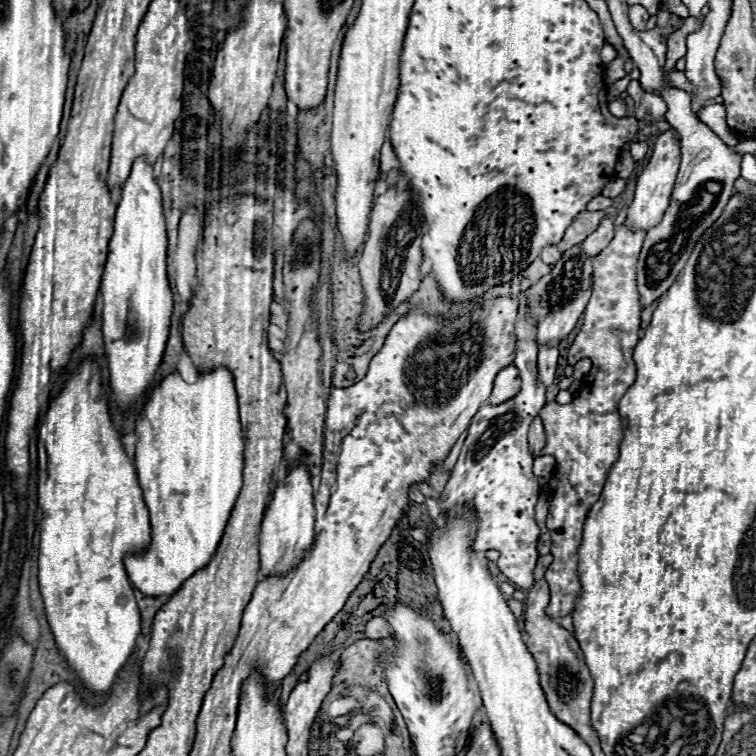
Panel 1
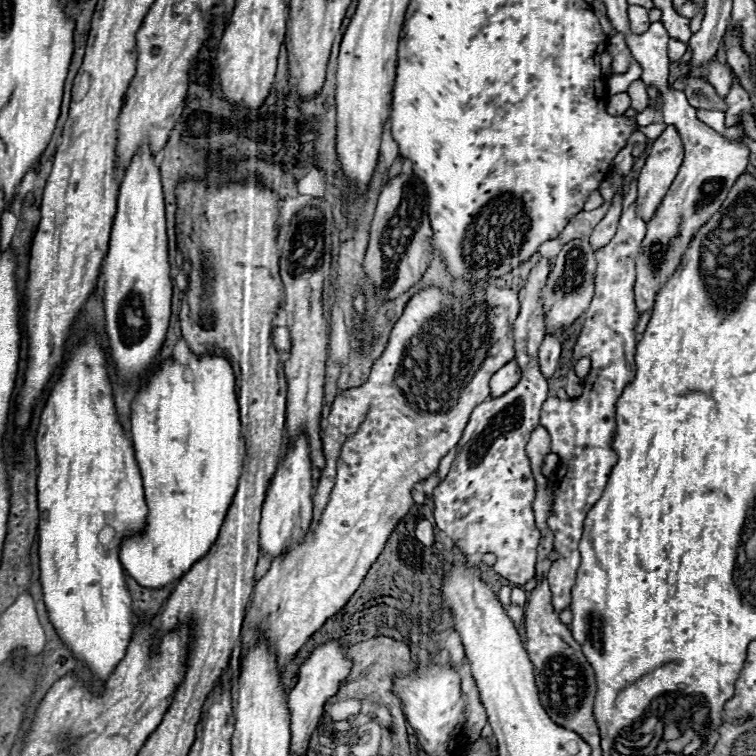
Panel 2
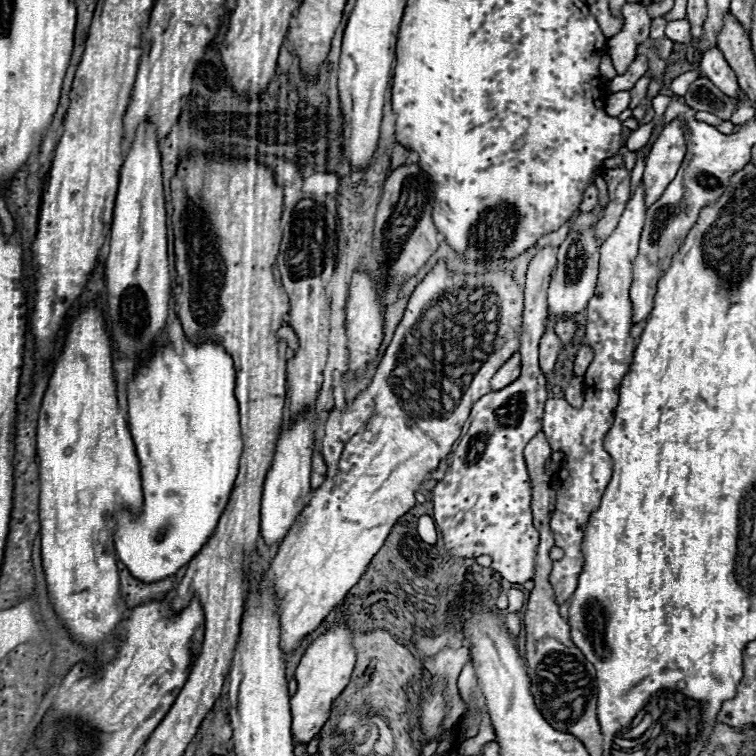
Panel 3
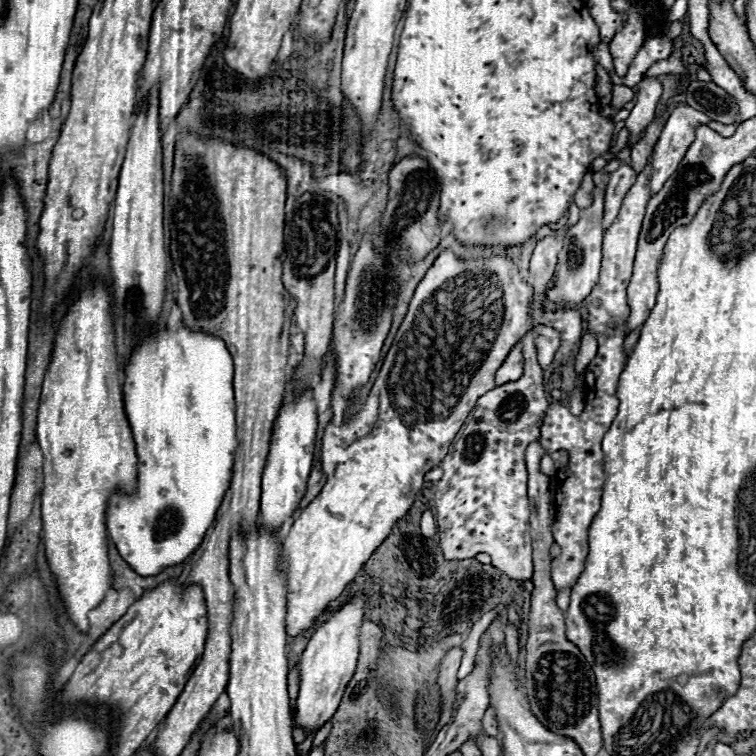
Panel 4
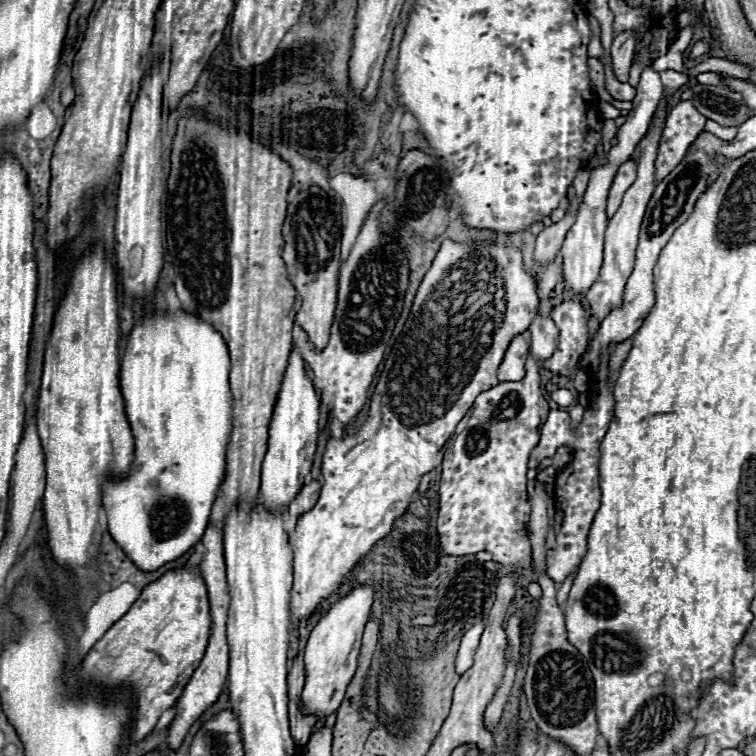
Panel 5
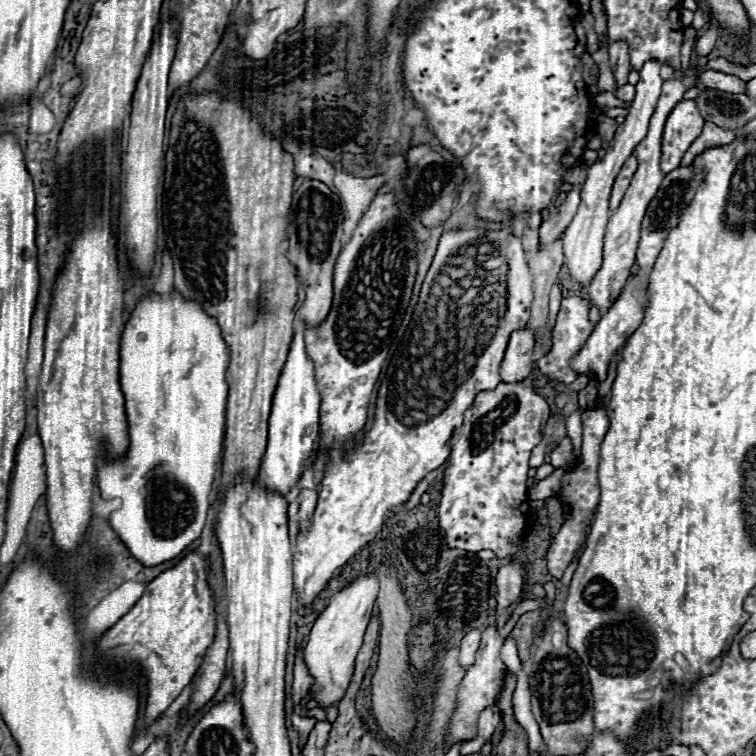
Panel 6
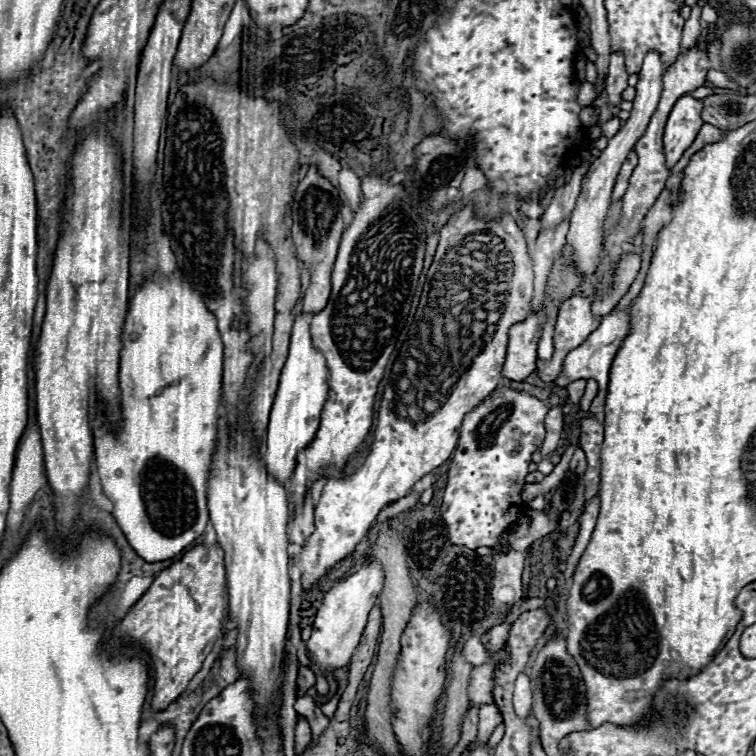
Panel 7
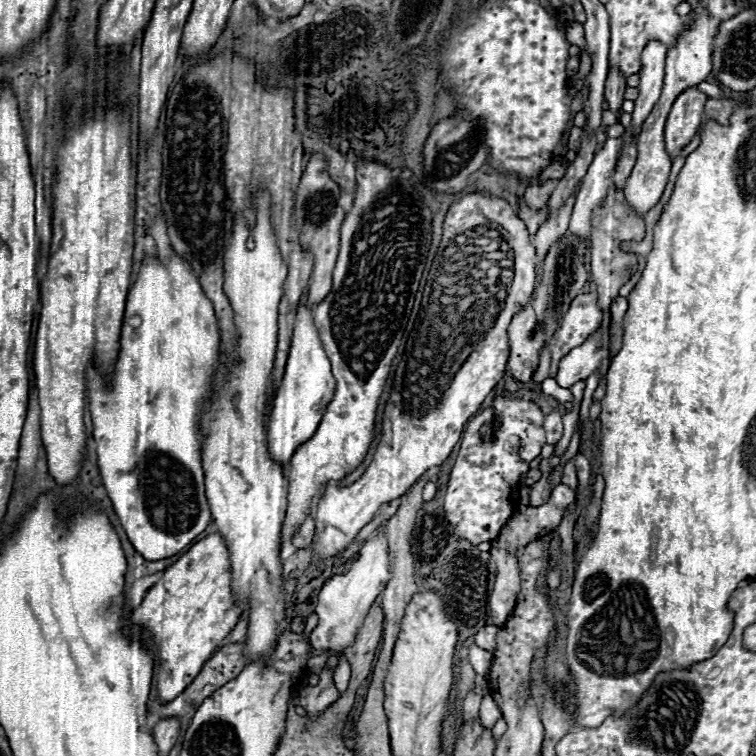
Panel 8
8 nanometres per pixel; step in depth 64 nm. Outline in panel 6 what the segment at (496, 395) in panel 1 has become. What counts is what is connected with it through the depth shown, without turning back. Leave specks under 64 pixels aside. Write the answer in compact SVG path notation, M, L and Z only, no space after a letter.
M530 326L514 330L510 334L510 342L508 342L506 356L500 370L502 382L520 382L532 372L534 344L536 344L536 336Z

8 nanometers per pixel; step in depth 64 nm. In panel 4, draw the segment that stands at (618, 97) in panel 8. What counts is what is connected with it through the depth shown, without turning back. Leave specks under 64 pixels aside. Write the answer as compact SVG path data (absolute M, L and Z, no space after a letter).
M630 14L626 26L612 38L610 42L610 52L612 52L613 65L616 68L616 74L620 78L626 76L628 66L632 64L634 56L638 54L638 50L644 44L644 22L640 20L638 14Z

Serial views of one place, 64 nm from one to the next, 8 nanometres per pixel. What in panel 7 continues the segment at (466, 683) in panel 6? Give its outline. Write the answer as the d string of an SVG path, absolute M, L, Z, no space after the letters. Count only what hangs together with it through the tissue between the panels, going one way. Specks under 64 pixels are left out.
M488 662L488 664L482 664L480 668L472 670L472 680L470 680L470 690L468 690L472 704L478 704L478 706L492 704L494 670L496 670L496 662Z

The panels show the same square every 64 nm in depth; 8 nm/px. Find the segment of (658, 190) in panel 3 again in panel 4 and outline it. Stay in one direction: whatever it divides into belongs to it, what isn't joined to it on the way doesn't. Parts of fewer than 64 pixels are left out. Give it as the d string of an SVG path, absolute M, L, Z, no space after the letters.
M682 104L672 110L652 156L652 176L650 176L652 194L656 194L662 188L662 182L666 182L670 174L674 174L690 142L694 142L696 128L708 122L710 118L706 118L706 114L694 110L688 104Z

